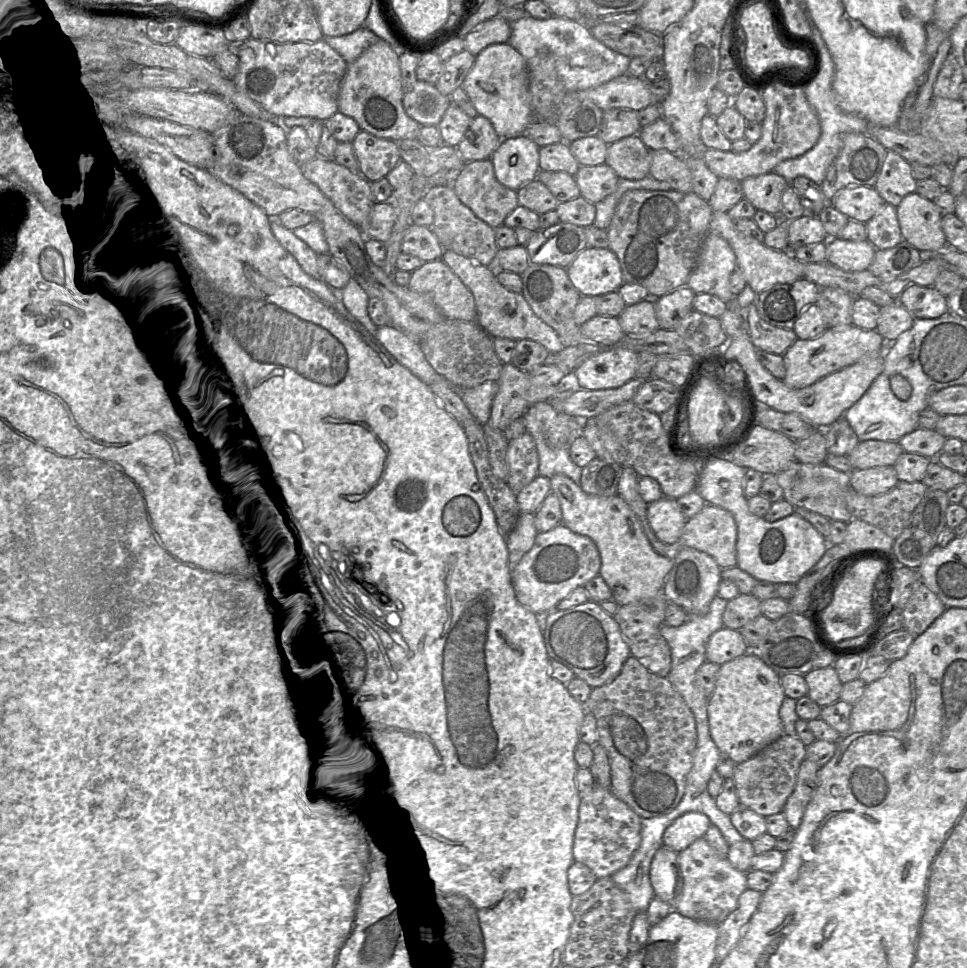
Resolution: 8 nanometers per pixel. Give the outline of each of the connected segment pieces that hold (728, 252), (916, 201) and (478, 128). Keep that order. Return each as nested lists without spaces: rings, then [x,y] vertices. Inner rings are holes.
[[[708,233],[686,285],[695,294],[715,295],[729,307],[735,307],[735,296],[730,289],[730,276],[735,269],[736,257],[728,242],[718,234]]]
[[[917,192],[904,197],[896,207],[903,239],[923,254],[945,248],[947,239],[942,228],[939,207]]]
[[[484,116],[472,119],[457,149],[466,163],[491,158],[502,139]]]

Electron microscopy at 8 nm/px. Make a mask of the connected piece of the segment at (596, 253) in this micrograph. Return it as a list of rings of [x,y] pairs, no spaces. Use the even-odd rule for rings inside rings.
[[[585,248],[566,271],[581,296],[618,291],[624,283],[620,263],[609,248]]]

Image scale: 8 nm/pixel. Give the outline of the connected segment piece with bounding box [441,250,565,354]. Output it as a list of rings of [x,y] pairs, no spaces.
[[[444,250],[441,259],[472,292],[477,310],[477,323],[493,339],[497,337],[515,341],[531,339],[542,344],[550,354],[556,354],[565,347],[557,332],[533,312],[521,292],[512,292],[500,284],[494,268],[451,250]]]

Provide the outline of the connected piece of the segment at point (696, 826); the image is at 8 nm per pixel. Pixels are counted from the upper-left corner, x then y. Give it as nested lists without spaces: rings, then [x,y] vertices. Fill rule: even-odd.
[[[685,813],[665,830],[663,844],[679,853],[697,839],[704,837],[711,824],[709,817],[703,813]]]

